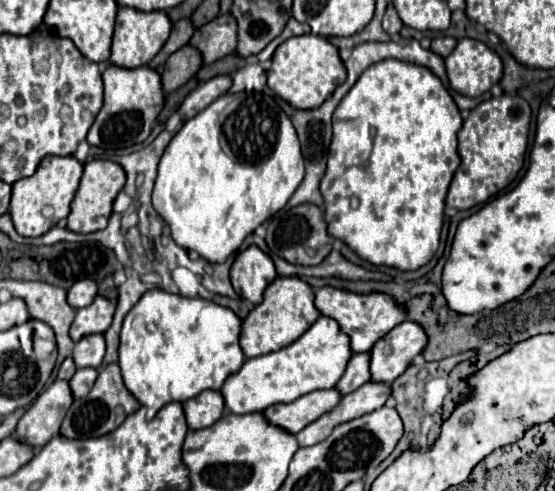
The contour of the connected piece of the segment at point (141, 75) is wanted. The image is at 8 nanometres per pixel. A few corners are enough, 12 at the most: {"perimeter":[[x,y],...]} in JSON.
{"perimeter":[[108,64],[88,142],[144,142],[166,94],[150,66]]}

